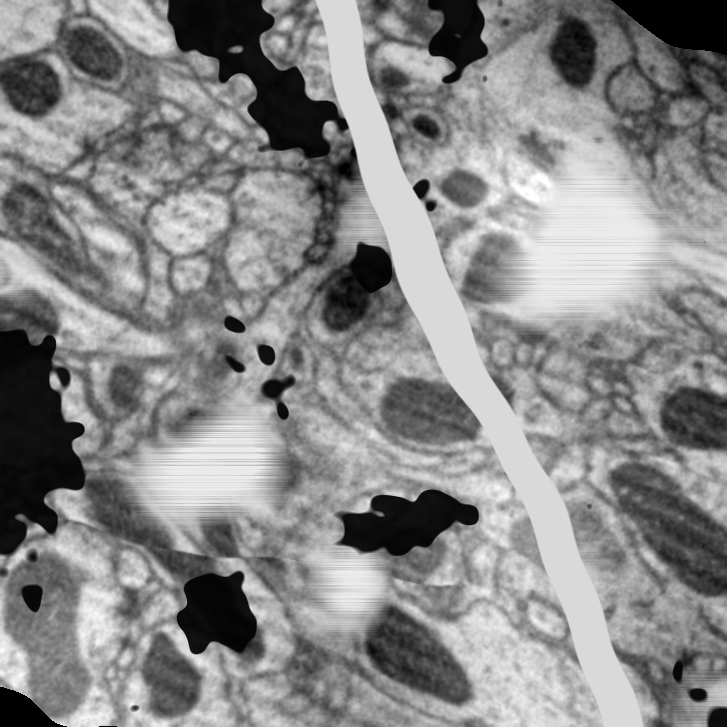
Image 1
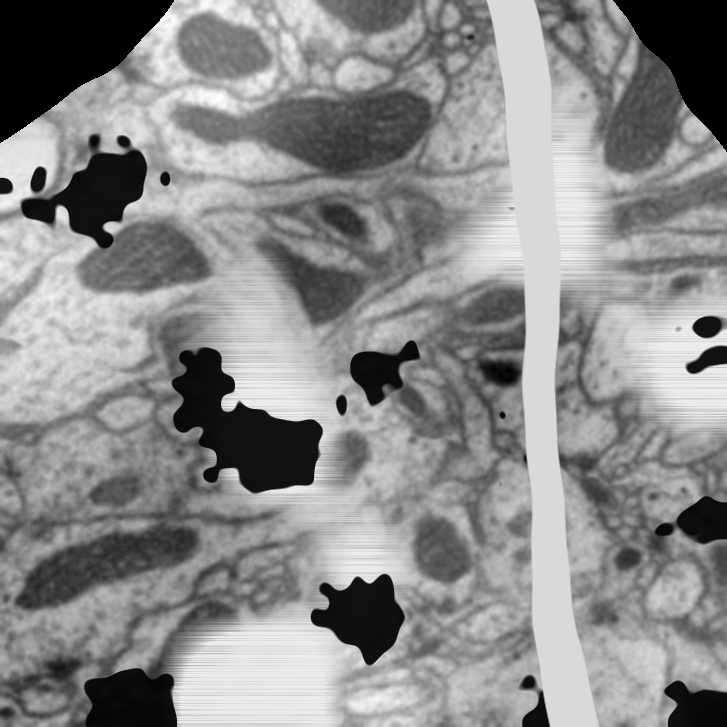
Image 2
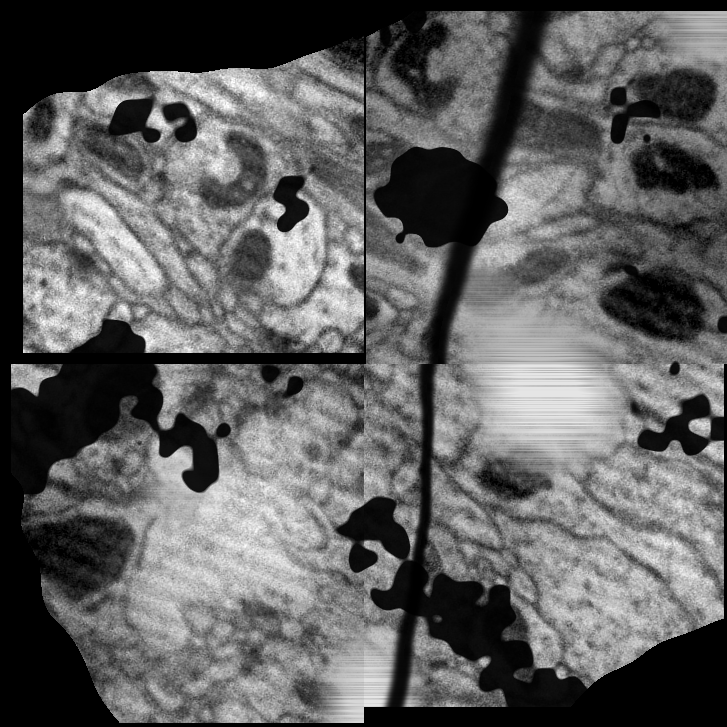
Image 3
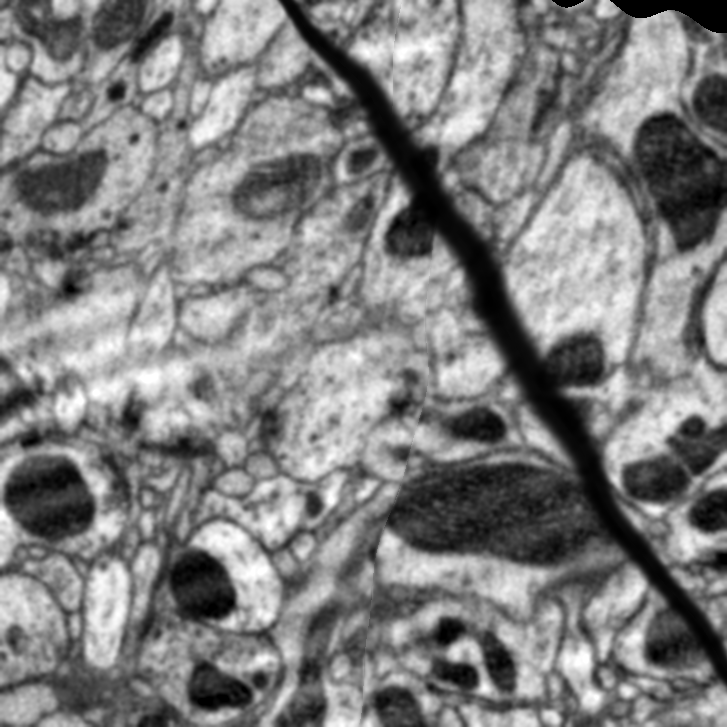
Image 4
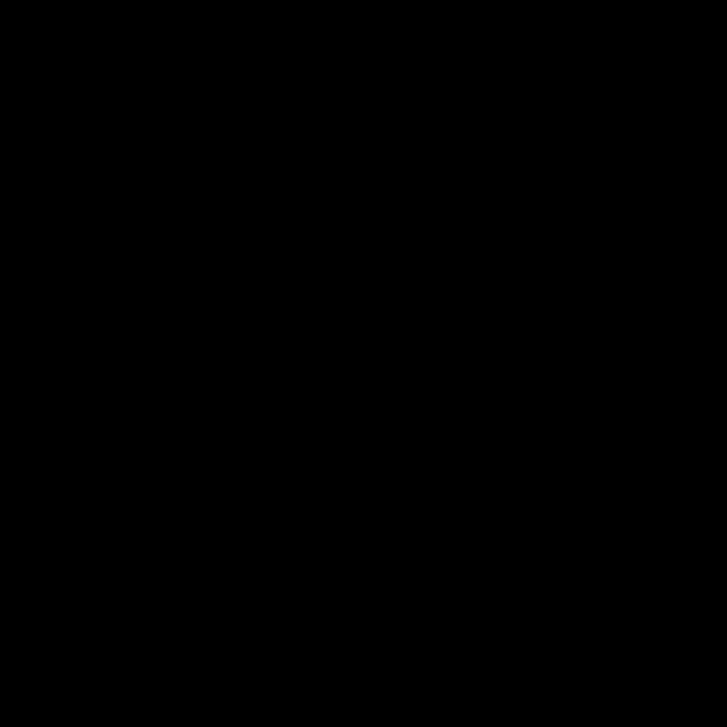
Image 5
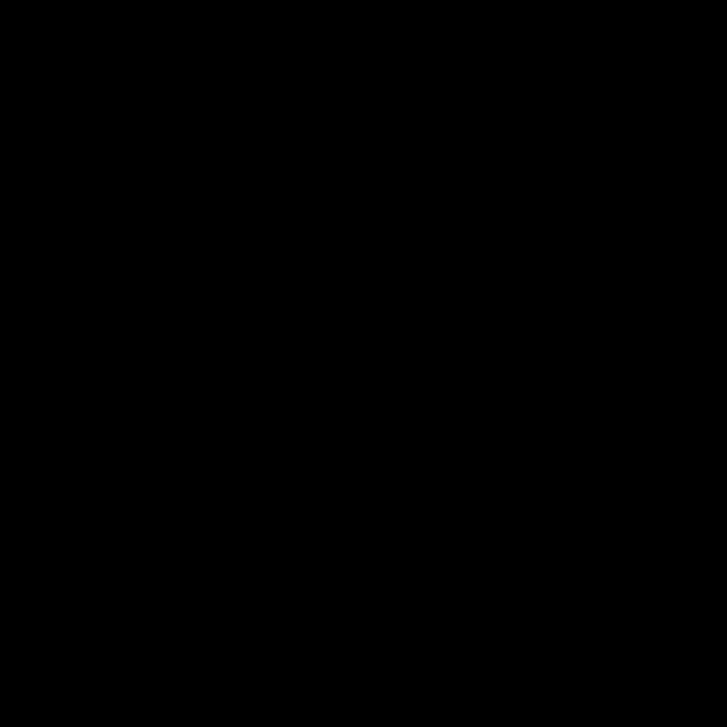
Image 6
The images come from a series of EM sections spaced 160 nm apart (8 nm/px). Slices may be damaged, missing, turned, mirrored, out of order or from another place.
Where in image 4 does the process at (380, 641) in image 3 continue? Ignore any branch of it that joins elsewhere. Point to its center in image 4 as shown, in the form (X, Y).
(229, 100)

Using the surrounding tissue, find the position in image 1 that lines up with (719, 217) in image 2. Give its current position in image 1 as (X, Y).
(51, 205)

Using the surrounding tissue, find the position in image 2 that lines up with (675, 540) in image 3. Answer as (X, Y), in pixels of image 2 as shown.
(62, 497)

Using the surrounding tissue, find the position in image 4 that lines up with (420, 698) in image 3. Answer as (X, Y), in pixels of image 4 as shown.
(231, 69)

